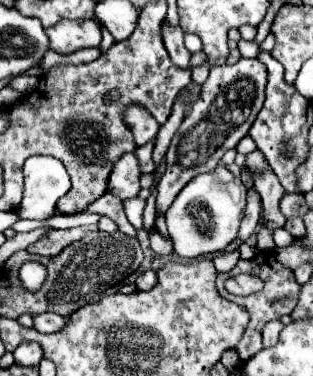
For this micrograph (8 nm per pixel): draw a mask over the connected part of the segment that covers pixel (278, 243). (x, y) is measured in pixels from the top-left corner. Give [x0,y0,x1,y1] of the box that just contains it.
[273,228,293,248]

